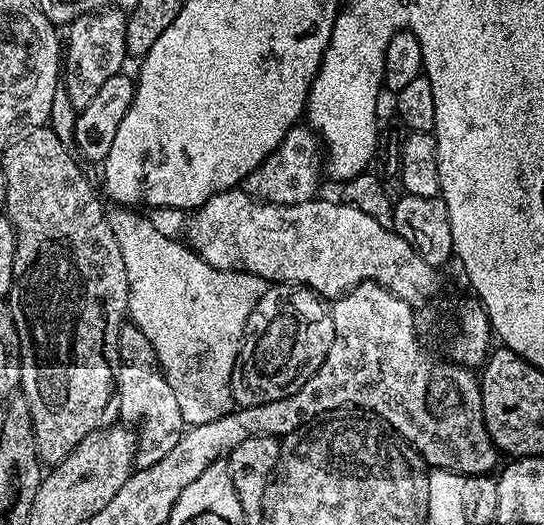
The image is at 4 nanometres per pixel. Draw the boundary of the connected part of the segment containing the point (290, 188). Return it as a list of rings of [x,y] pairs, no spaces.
[[[297,124],[286,132],[282,144],[250,176],[245,178],[242,188],[250,197],[275,206],[302,204],[315,199],[317,188],[324,172],[322,144],[319,135],[307,124]]]

